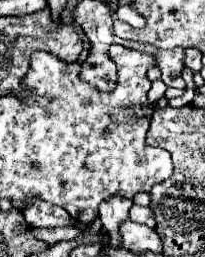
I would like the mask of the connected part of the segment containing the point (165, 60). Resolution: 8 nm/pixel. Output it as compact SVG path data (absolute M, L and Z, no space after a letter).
M127 40L127 48L133 48L140 52L147 52L159 58L159 68L163 72L163 82L171 88L185 88L185 82L181 78L181 70L185 68L185 48L173 48L173 50L159 50L153 45L132 42Z

